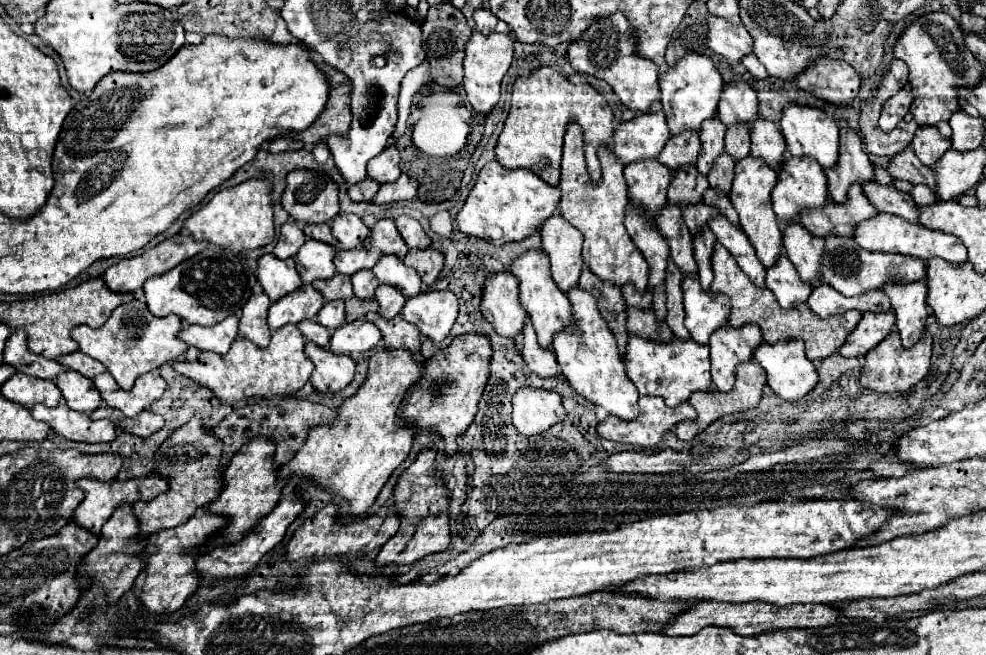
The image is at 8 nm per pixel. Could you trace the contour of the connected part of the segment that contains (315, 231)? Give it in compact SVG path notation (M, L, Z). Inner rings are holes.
M320 223L320 225L304 225L304 235L308 239L316 239L316 241L324 241L328 245L336 245L336 237L330 231L330 225Z

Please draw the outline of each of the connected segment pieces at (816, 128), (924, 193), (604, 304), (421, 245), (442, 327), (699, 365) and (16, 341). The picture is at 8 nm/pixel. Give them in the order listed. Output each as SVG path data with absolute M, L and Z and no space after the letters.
M790 105L784 111L784 117L780 121L780 129L782 129L782 135L786 139L788 151L794 157L810 157L816 163L820 163L820 167L824 167L824 169L832 169L838 163L840 133L838 133L836 121L826 111L812 109L812 107L800 107L800 105Z
M914 185L914 189L912 189L912 199L916 201L916 205L920 207L920 209L924 209L924 207L928 207L928 205L934 205L938 199L936 199L936 195L934 195L934 191L928 187L928 185Z
M584 269L582 277L578 281L578 287L596 297L596 305L600 309L600 315L604 317L604 321L612 329L612 335L616 339L620 339L618 343L624 345L626 341L622 341L622 339L628 337L628 333L626 333L626 307L624 307L622 291L618 287L614 287L612 283L596 279L596 275L588 273L588 269Z
M398 217L396 227L408 247L412 247L412 249L428 249L430 247L430 237L424 233L422 225L416 219Z
M424 291L420 295L416 295L414 299L408 299L404 309L402 309L402 317L408 323L414 323L420 333L428 339L432 339L434 343L440 343L452 329L454 321L458 315L458 299L452 291Z
M628 337L626 347L626 369L628 377L638 387L640 395L662 397L668 407L678 407L688 401L694 391L708 391L712 387L710 377L710 347L698 345L692 339L680 341L672 337L670 343L648 341L642 337Z
M22 329L14 331L8 337L6 349L4 349L4 361L8 365L14 365L16 371L30 375L30 377L40 377L40 379L54 379L56 375L66 371L66 367L60 365L58 361L32 355L26 347L26 333Z

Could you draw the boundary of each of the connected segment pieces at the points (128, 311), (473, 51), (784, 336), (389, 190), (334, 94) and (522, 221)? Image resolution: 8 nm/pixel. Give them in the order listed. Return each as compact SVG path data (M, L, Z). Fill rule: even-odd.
M132 299L120 305L104 323L104 327L92 329L88 325L78 325L72 329L72 337L78 341L82 353L100 361L108 369L108 373L116 379L116 383L124 391L128 391L128 387L132 387L136 377L140 377L142 373L154 371L168 361L184 357L188 345L178 339L180 331L182 331L180 317L176 315L156 317L148 311L144 301Z
M478 31L472 33L472 37L466 45L466 57L464 57L466 69L464 69L464 83L462 85L464 85L466 97L468 97L468 101L476 113L488 115L492 111L492 107L498 103L500 81L508 73L512 57L514 57L514 41L510 39L510 35L494 31L488 37L484 37Z
M716 243L714 255L712 255L712 269L714 269L714 281L712 281L712 293L724 293L732 301L732 313L730 313L730 325L732 327L742 327L746 323L756 323L762 329L762 337L766 343L778 343L778 341L788 341L788 339L802 339L806 343L806 355L808 359L816 365L822 359L830 357L844 345L848 333L854 331L854 327L860 323L862 313L858 311L848 311L842 315L834 315L828 319L820 319L818 315L812 313L808 305L798 305L794 309L782 309L776 303L776 295L772 295L770 289L756 287L748 275L744 275L728 253L726 247Z
M402 173L398 181L394 181L390 185L382 185L380 191L376 193L376 199L372 199L372 203L390 205L390 203L398 203L398 201L408 201L408 199L416 197L416 191L418 191L418 183Z
M312 55L312 59L328 75L328 81L332 87L330 99L328 99L326 109L320 115L320 119L316 119L316 123L312 123L312 127L308 127L306 131L296 133L294 139L302 141L304 145L314 147L314 145L326 141L328 135L346 135L348 133L348 125L352 121L352 113L348 107L350 93L352 93L352 81L348 81L348 77L342 71L324 67L324 61L320 57Z
M490 161L480 171L476 185L456 217L456 225L462 233L486 239L492 245L520 241L536 233L538 227L556 213L560 197L562 191L544 183L540 177L536 177L536 173L528 169L508 171L498 161Z

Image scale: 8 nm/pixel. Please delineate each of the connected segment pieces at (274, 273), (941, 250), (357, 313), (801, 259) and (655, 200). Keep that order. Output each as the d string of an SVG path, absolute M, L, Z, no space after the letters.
M266 253L258 261L258 281L264 287L264 293L278 301L280 297L296 291L302 285L300 273L294 259L276 259L272 253Z
M880 213L870 221L862 221L854 231L854 241L868 251L900 253L900 255L918 257L922 261L932 259L932 257L942 257L950 263L960 263L960 261L968 259L968 253L964 251L964 245L960 243L960 239L946 235L942 231L924 229L924 225L914 225L914 223L908 223L896 215L888 215L888 213Z
M350 297L346 301L346 321L356 321L362 319L366 313L378 313L378 303L376 299L368 299L368 301L360 301L356 297Z
M788 223L784 229L784 249L788 259L798 269L800 277L812 287L822 285L820 261L824 259L824 239L818 239L806 231L802 223Z
M656 159L636 161L624 167L624 179L632 205L648 223L654 223L654 217L666 205L666 191L672 181L668 167L660 165Z

